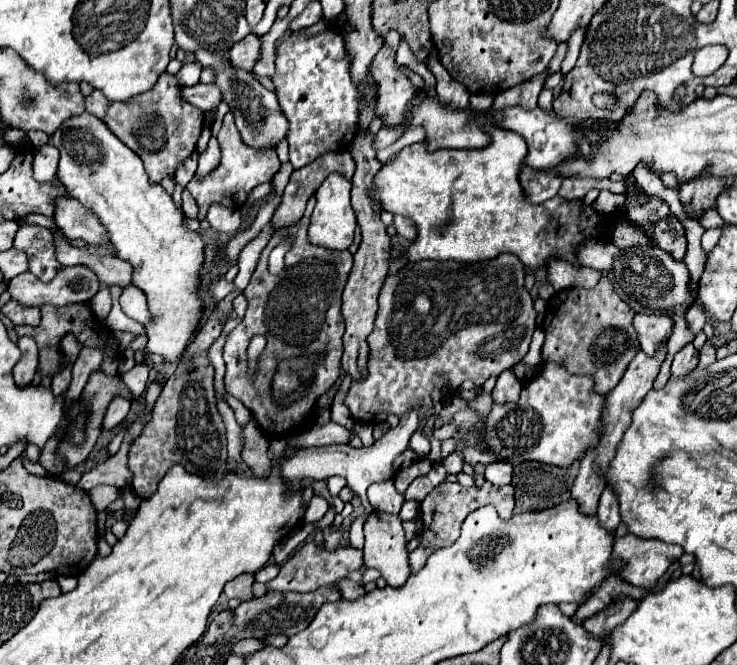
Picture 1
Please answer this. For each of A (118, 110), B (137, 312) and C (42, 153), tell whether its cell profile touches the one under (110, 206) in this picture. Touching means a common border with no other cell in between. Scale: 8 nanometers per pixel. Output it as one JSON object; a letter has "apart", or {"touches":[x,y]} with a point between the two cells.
{"A":{"touches":[125,146]},"B":{"touches":[147,302]},"C":{"touches":[58,161]}}

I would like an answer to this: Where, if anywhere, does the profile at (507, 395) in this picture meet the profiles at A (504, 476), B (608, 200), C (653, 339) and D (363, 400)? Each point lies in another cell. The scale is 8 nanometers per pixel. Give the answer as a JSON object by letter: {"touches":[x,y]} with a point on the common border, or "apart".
{"A":"apart","B":"apart","C":"apart","D":{"touches":[503,371]}}

